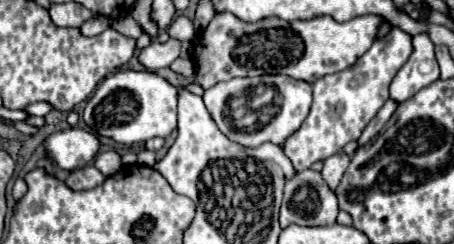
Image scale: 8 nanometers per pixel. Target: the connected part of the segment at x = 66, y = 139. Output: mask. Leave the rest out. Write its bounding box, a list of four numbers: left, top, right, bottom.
[44,127,100,171]

